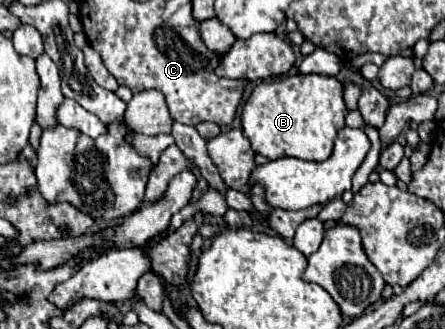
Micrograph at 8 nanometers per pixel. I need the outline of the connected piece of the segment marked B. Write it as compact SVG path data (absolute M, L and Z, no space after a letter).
M296 74L258 84L242 108L240 122L242 132L256 154L266 156L268 160L296 156L320 162L332 154L334 138L344 124L346 112L342 84L336 78Z

